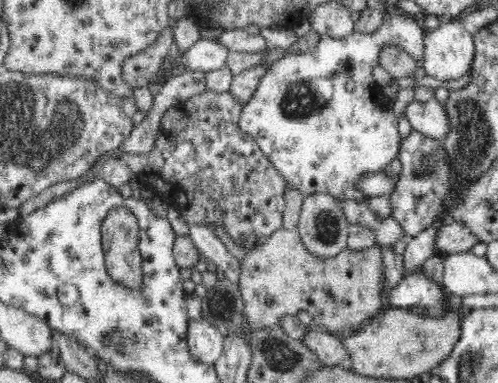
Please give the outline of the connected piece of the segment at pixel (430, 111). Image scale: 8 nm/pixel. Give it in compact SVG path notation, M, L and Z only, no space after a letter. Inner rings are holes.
M433 97L426 102L414 100L404 110L411 129L421 132L427 138L441 140L447 135L447 116L443 104Z

